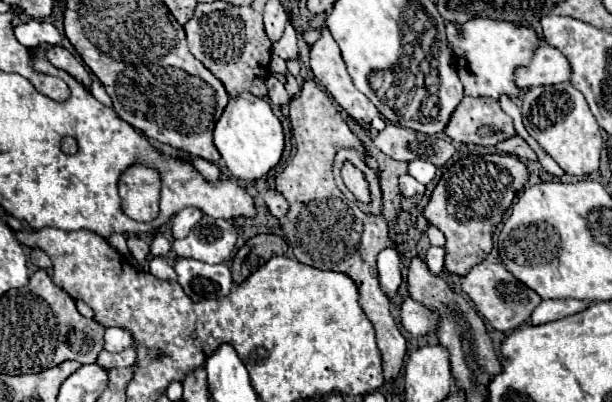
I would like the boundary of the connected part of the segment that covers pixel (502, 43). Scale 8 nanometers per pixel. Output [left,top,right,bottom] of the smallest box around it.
[446,16,540,102]

